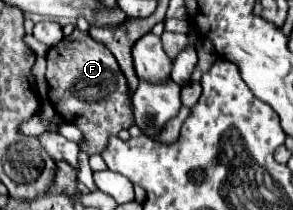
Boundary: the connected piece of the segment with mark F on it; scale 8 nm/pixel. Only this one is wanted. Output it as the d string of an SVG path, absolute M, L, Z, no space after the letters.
M74 30L60 44L50 48L46 58L50 102L66 122L76 124L82 130L86 138L86 144L82 146L84 152L102 152L108 134L118 134L122 128L130 128L134 124L134 106L128 80L112 52L102 42L96 42L88 32Z

